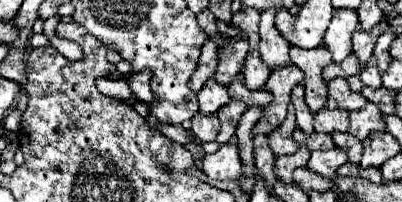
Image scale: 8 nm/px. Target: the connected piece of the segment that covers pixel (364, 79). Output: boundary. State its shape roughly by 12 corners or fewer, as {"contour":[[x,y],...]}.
{"contour":[[375,55],[359,75],[347,79],[353,91],[379,89],[381,73]]}

